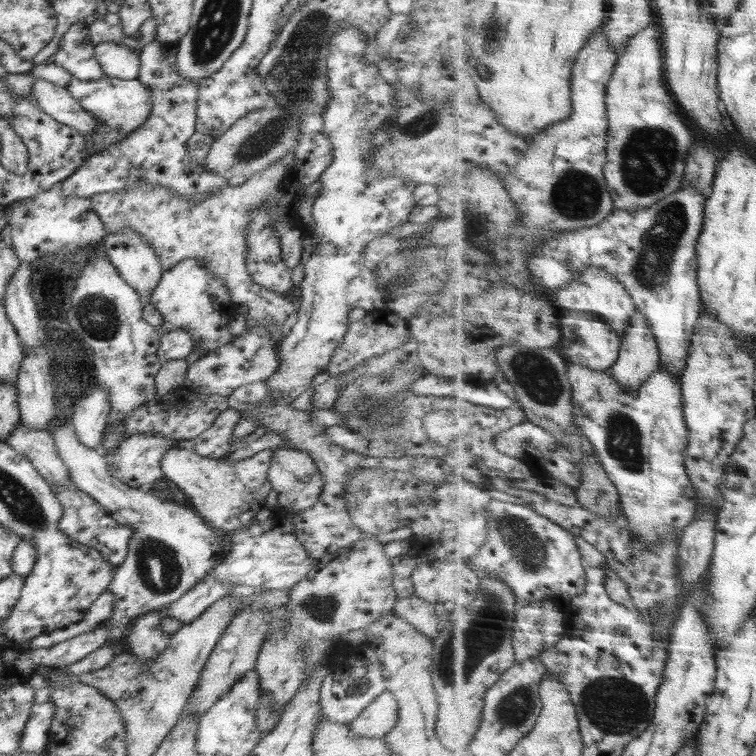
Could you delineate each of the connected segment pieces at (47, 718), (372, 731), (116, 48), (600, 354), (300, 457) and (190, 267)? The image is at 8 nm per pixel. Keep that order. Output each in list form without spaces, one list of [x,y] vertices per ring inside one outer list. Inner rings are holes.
[[[49,700],[43,703],[34,703],[30,709],[29,722],[24,726],[22,732],[22,742],[19,745],[20,752],[41,754],[45,752],[46,744],[48,744],[48,732],[50,732],[50,724],[53,719],[53,702]]]
[[[390,691],[379,694],[350,724],[354,735],[382,738],[398,722],[398,703]]]
[[[103,42],[94,45],[93,51],[106,77],[132,80],[139,75],[139,53],[126,45]]]
[[[570,310],[566,312],[562,314],[560,322],[564,338],[566,338],[564,346],[565,356],[568,360],[600,372],[612,369],[619,362],[624,338],[611,324],[606,324],[606,321],[599,314]]]
[[[285,445],[274,449],[267,475],[272,490],[277,492],[278,511],[293,514],[314,506],[325,483],[316,463],[307,452]]]
[[[202,259],[182,260],[170,270],[163,271],[148,302],[162,315],[163,323],[158,330],[159,334],[173,328],[187,330],[193,340],[200,343],[195,356],[212,352],[237,337],[228,329],[228,323],[238,314],[238,308],[230,300],[229,290],[223,280],[216,278]]]

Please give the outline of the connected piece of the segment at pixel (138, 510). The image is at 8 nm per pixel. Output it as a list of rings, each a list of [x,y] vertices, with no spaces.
[[[55,421],[49,432],[55,440],[56,452],[68,468],[71,482],[80,490],[87,492],[96,502],[105,508],[107,513],[120,524],[125,524],[135,530],[128,541],[128,552],[124,562],[116,565],[113,572],[113,580],[108,585],[108,591],[114,594],[114,614],[106,620],[110,625],[110,643],[118,643],[127,635],[131,624],[146,615],[148,612],[165,610],[170,604],[184,596],[190,589],[196,587],[212,572],[217,562],[223,559],[222,537],[212,531],[212,527],[192,509],[179,505],[172,500],[162,500],[150,491],[142,491],[129,487],[127,484],[114,478],[105,461],[104,453],[99,449],[84,446],[77,437],[74,427],[69,424],[61,424]]]

